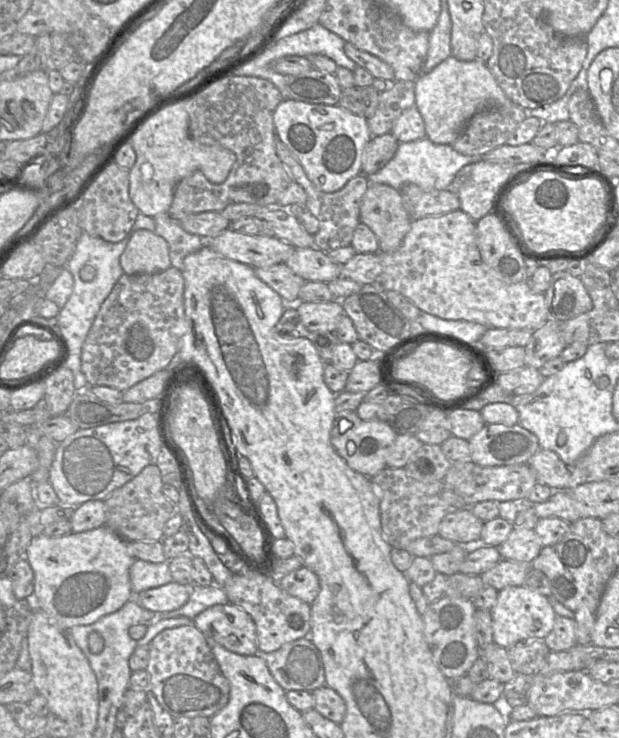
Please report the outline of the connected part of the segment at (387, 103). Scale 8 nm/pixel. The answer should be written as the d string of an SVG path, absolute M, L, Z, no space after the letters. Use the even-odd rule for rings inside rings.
M394 81L391 88L380 92L374 116L368 119L372 137L391 133L398 117L415 106L415 81Z

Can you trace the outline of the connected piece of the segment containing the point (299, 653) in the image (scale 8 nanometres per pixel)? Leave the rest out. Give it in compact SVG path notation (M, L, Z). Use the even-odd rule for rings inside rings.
M309 637L261 654L271 675L285 691L314 691L325 685L322 655Z

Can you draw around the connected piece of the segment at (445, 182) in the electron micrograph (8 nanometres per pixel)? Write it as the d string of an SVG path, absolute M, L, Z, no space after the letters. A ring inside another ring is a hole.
M427 137L411 141L399 143L398 149L394 157L378 172L365 175L370 184L386 184L400 191L401 188L408 183L413 183L425 191L432 190L449 190L449 187L454 180L456 174L464 166L482 160L482 155L468 156L455 151L451 145L435 144Z

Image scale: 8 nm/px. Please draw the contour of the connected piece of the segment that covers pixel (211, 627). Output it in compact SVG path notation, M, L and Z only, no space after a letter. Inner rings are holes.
M217 604L199 613L193 624L205 636L211 648L220 644L227 650L251 656L259 652L256 625L252 617L242 608Z

